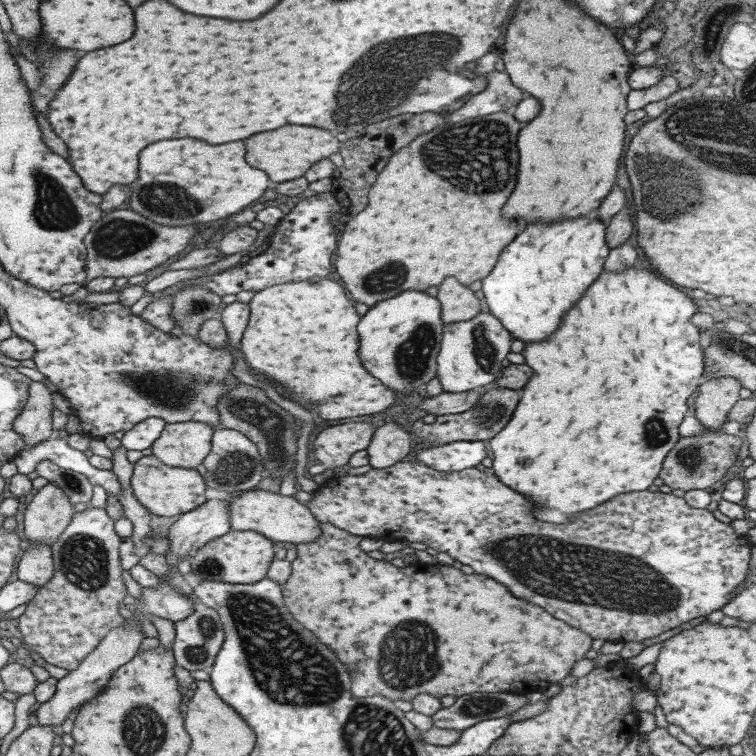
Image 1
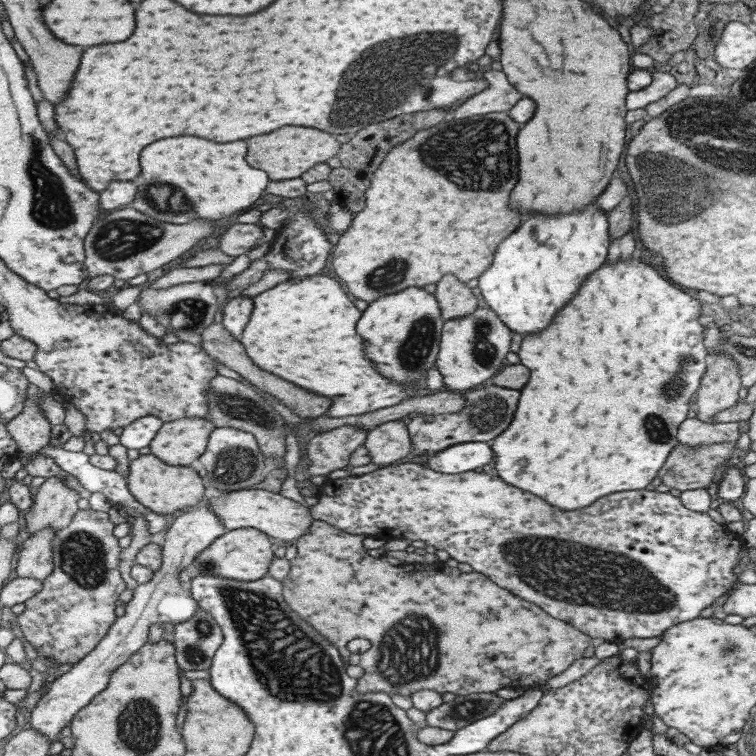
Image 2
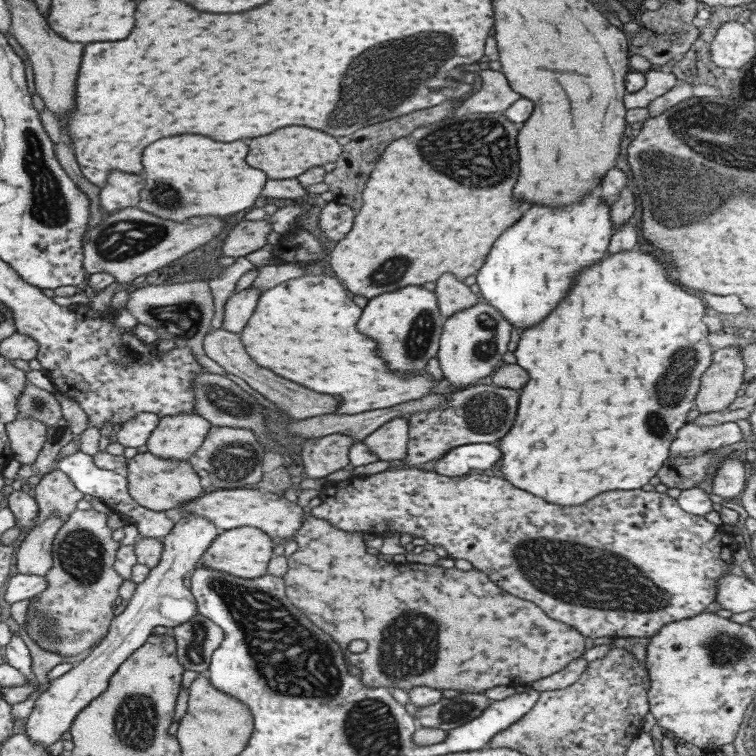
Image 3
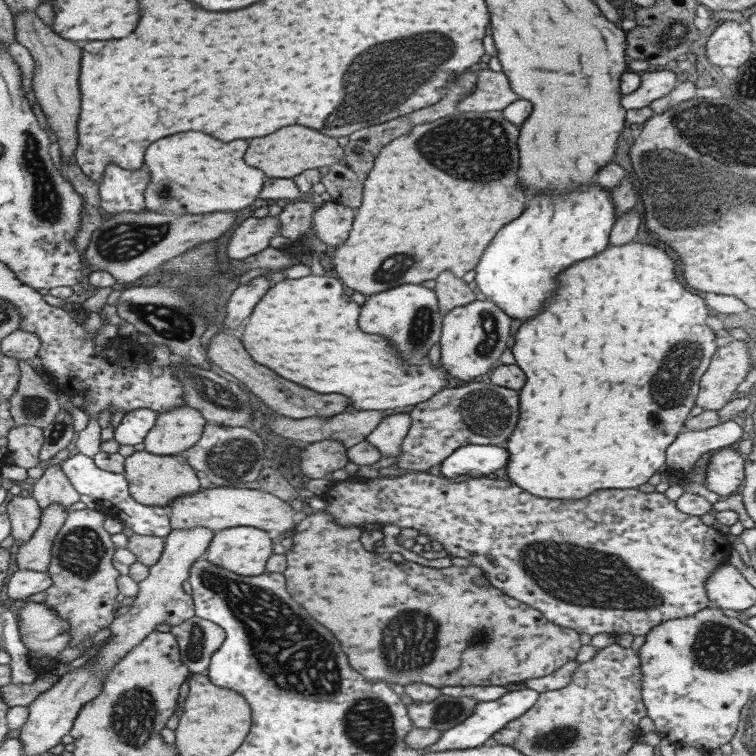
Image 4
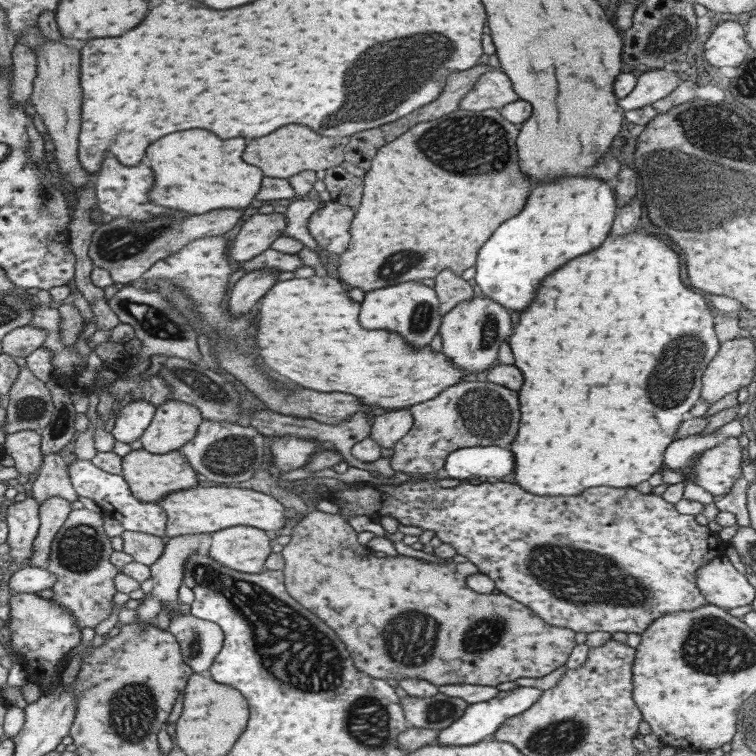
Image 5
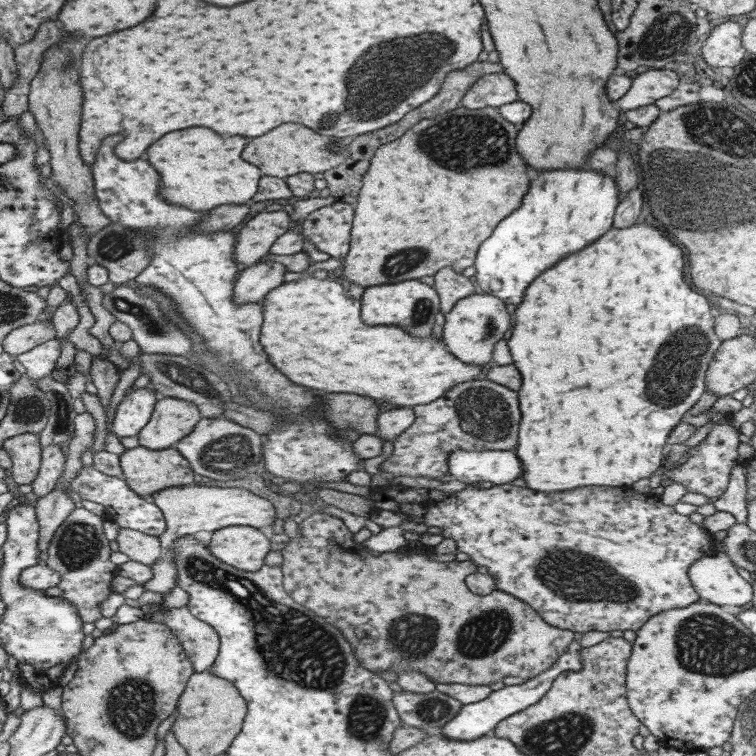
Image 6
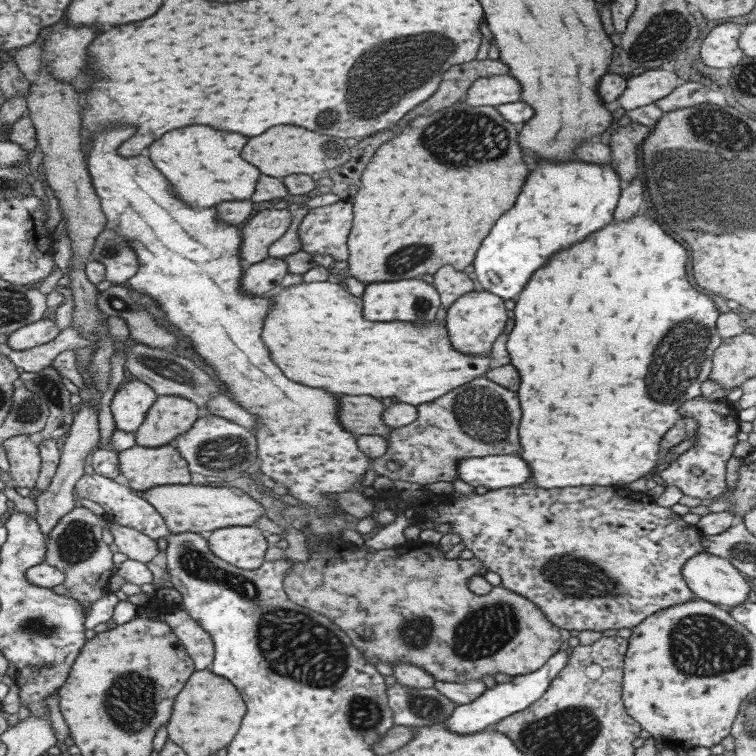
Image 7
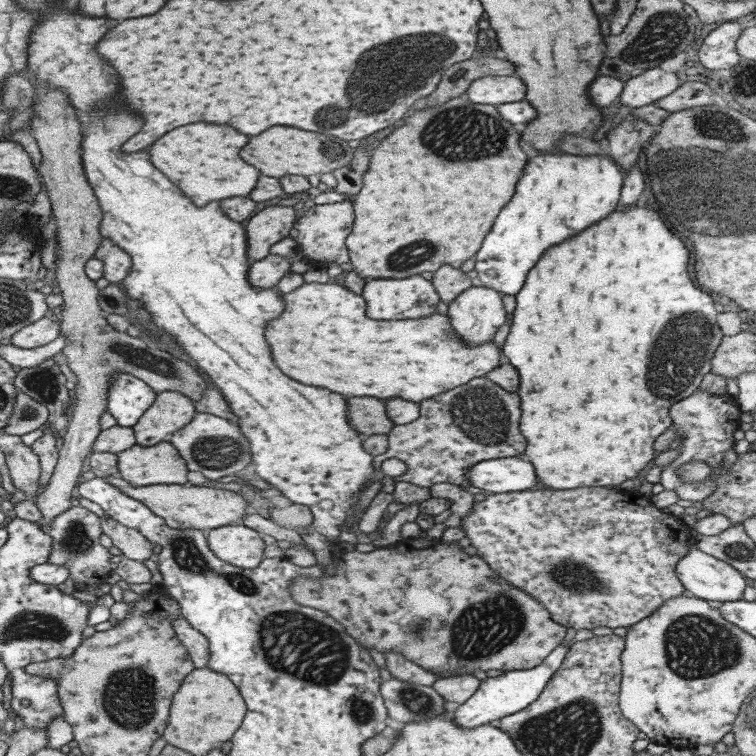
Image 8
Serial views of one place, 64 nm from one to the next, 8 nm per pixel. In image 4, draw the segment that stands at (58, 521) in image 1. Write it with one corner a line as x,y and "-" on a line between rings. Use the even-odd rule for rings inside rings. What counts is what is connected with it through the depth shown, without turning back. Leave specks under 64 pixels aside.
60,464
45,469
42,478
29,487
30,496
37,501
41,510
52,504
62,504
67,509
80,501
81,495
63,474

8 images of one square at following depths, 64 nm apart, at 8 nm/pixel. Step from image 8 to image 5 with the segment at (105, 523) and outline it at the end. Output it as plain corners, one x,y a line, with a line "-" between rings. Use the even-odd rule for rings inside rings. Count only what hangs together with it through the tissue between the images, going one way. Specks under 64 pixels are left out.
125,530
120,536
124,539
122,552
132,560
150,566
162,556
165,541
163,537

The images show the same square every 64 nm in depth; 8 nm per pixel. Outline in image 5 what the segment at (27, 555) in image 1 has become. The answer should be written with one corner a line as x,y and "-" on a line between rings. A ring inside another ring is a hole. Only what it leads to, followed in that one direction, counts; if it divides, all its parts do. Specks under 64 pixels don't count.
59,497
39,503
39,532
32,543
32,555
28,557
26,567
47,568
52,541
66,523
71,510
70,502

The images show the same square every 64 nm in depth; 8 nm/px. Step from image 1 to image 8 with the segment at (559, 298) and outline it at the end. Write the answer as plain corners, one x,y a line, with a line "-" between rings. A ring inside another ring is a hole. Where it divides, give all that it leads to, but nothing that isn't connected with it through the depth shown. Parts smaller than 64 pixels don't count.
540,154
534,160
528,162
524,176
520,178
516,186
516,194
506,204
506,208
500,212
496,218
492,230
488,232
486,238
482,241
481,247
476,252
476,263
474,270
477,272
476,283
494,288
501,295
510,294
516,296
524,286
524,280
530,269
544,255
544,252
552,244
560,244
578,232
572,230
586,230
588,226
604,220
610,212
616,210
618,198
620,198
621,188
624,184
620,168
606,156
556,156
556,154

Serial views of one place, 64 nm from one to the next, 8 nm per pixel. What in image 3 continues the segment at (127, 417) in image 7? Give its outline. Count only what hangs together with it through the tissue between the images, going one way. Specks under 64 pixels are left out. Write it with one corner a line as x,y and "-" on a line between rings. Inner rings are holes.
140,412
140,414
126,420
121,428
116,432
116,437
118,437
118,442
122,446
128,448
138,448
138,446
144,446
150,434
156,426
160,417
151,412

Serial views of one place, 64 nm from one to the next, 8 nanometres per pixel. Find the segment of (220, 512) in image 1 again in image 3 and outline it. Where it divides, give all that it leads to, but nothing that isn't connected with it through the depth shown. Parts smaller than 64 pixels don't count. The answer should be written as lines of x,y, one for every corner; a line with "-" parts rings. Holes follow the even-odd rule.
187,516
176,522
171,532
164,537
159,564
150,569
145,582
137,583
136,591
125,611
112,619
106,636
84,660
64,675
50,681
19,729
34,743
42,743
46,747
61,740
62,735
72,726
76,715
107,689
112,674
134,650
146,642
155,626
166,626
171,631
175,626
196,616
198,609
195,599
185,588
184,578
196,568
206,549
222,532
224,531
204,516

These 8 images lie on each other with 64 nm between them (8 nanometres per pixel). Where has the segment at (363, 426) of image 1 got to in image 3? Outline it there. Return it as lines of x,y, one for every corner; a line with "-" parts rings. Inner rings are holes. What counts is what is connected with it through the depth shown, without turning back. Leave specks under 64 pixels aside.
344,433
307,439
300,454
304,463
302,470
308,478
327,478
348,466
350,446
356,443
354,437

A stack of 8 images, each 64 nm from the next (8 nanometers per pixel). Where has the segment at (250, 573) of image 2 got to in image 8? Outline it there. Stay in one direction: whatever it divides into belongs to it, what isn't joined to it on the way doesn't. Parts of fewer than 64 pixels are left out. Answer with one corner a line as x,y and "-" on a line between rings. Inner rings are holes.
242,524
214,528
208,534
210,550
224,562
244,568
256,568
264,556
264,540
261,534

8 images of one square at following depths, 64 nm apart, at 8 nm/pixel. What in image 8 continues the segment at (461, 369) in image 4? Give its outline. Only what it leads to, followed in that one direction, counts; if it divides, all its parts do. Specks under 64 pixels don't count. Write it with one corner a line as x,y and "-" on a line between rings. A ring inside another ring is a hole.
475,283
450,302
447,314
454,332
458,334
458,340
466,342
468,346
482,346
493,340
498,328
506,322
507,312
499,292
496,292
494,288
486,288
486,286

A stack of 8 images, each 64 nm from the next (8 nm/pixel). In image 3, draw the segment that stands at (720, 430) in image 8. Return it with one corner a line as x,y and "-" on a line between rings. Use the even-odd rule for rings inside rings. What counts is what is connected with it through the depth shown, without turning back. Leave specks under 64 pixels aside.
731,455
729,459
720,463
713,483
713,494
725,500
736,500
746,487
748,467
740,462
737,456

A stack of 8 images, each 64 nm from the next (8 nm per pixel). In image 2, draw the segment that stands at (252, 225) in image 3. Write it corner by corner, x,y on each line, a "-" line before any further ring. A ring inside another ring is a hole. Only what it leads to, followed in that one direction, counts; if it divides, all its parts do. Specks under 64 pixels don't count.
236,223
222,235
219,248
228,256
240,256
254,249
259,240
264,240
264,232
260,223

